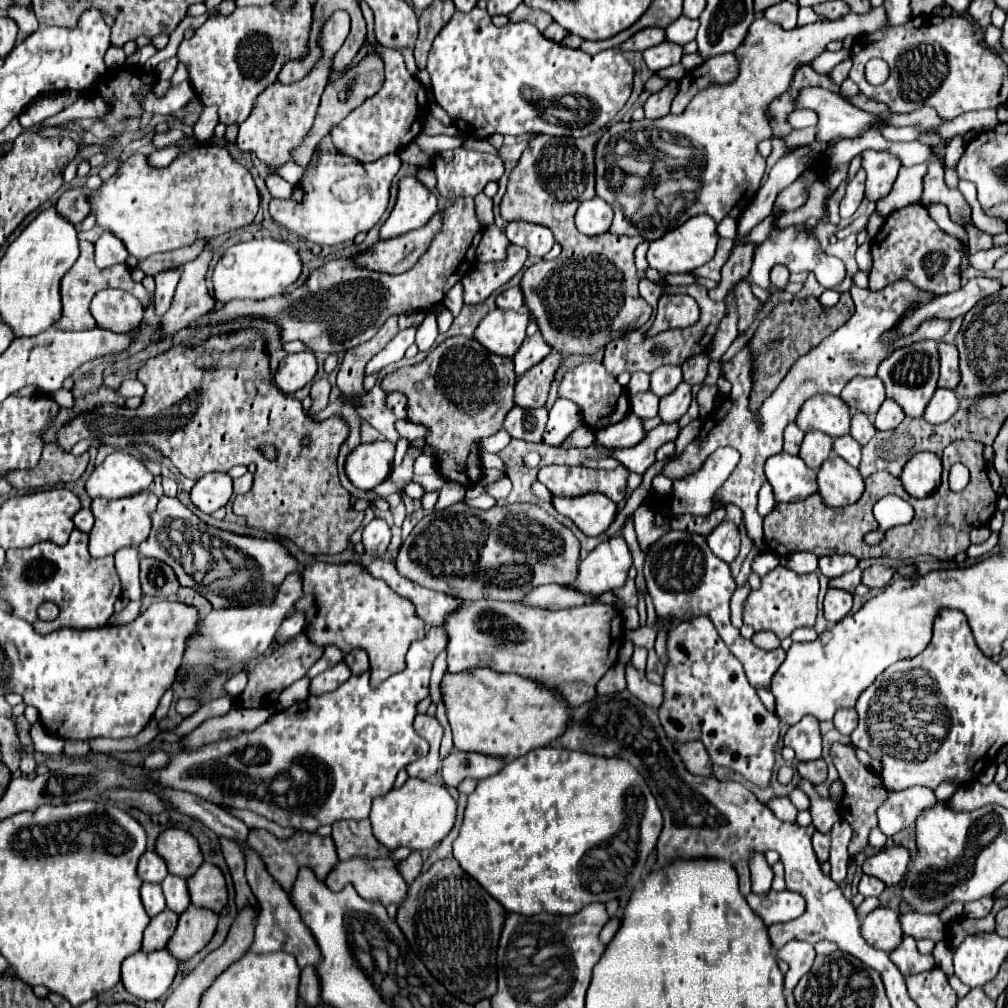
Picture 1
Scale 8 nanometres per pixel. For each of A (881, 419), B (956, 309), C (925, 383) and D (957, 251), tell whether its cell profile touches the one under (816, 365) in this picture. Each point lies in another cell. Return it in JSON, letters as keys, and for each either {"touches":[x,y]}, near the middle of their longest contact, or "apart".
{"A":"apart","B":{"touches":[919,325]},"C":{"touches":[902,348]},"D":{"touches":[898,280]}}

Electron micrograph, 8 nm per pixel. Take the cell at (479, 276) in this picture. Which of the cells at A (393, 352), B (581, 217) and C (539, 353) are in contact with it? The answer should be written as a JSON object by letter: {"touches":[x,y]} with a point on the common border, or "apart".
{"A":"apart","B":"apart","C":"apart"}

